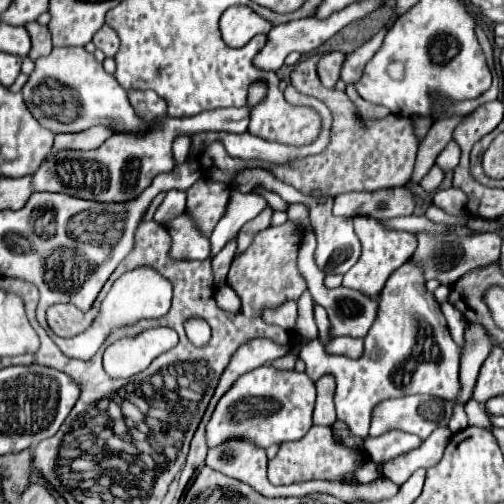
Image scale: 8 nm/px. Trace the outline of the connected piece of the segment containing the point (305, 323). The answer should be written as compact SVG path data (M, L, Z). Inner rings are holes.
M300 296L298 298L298 320L296 320L296 332L306 338L318 338L318 330L314 324L314 314L312 314L312 296Z

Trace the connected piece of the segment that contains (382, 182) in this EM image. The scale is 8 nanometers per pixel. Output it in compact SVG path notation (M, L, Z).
M324 54L308 56L306 60L298 62L292 70L292 86L308 96L316 96L322 100L334 116L332 126L332 140L330 146L312 158L302 160L298 166L296 162L290 166L276 166L270 170L278 180L284 184L294 186L302 194L322 196L322 194L342 194L352 190L378 190L378 188L396 188L404 186L412 178L414 158L418 152L418 140L414 132L410 134L410 118L388 114L380 120L364 120L358 108L350 102L350 98L328 98L328 88L322 86L316 64Z

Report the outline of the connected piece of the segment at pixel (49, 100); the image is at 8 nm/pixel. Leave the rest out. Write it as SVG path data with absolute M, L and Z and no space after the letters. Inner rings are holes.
M54 48L48 56L36 60L36 68L22 88L24 102L40 126L60 132L82 132L96 124L110 126L114 132L136 132L148 126L128 106L126 92L120 88L116 78L108 74L94 54L84 48Z

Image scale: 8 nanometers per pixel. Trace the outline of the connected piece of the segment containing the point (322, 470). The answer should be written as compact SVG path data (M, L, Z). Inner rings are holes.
M312 426L302 440L284 442L278 453L268 462L268 480L272 484L294 484L308 480L330 480L330 482L346 482L346 473L356 472L356 469L368 462L366 454L356 448L342 446L334 440L332 428L328 426ZM286 458L304 458L304 460L286 460Z

